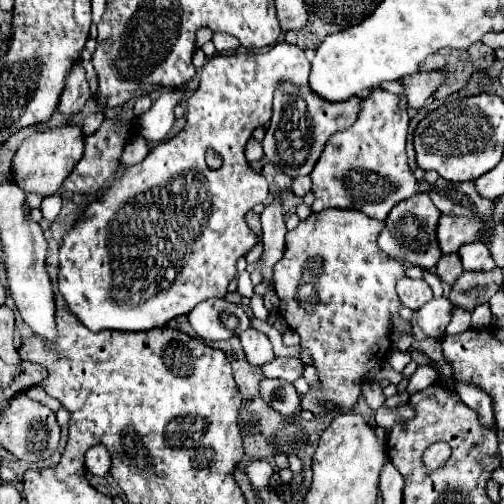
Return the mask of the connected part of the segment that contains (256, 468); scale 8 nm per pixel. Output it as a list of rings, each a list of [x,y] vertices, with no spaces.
[[[252,462],[248,468],[246,468],[246,472],[248,472],[248,478],[250,478],[250,482],[252,482],[252,486],[256,488],[256,490],[262,490],[264,486],[268,486],[268,480],[270,480],[270,476],[272,476],[272,468],[270,468],[270,464],[268,462]]]

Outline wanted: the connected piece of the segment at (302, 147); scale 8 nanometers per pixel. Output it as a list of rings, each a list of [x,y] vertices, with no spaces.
[[[282,84],[274,96],[274,114],[270,126],[266,128],[266,136],[262,140],[264,156],[278,166],[290,178],[308,176],[324,150],[326,140],[340,130],[350,128],[360,114],[360,98],[346,100],[344,104],[328,104],[320,100],[320,96],[312,96],[310,88],[296,88],[294,84]]]

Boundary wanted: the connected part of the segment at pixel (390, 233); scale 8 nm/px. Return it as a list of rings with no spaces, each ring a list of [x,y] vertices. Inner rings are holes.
[[[416,194],[410,200],[404,200],[392,208],[386,220],[386,228],[382,230],[378,238],[378,246],[392,256],[394,260],[400,260],[402,264],[416,264],[420,268],[434,268],[442,256],[440,246],[436,244],[436,220],[440,218],[440,210],[432,204],[428,194]]]

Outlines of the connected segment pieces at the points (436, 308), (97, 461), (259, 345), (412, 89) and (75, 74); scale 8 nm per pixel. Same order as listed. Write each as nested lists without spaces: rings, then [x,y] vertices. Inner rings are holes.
[[[434,298],[428,304],[424,304],[424,308],[420,308],[414,318],[418,322],[418,326],[430,336],[440,340],[444,336],[444,330],[452,318],[452,302],[448,298]]]
[[[102,444],[92,446],[86,452],[86,468],[94,474],[94,476],[106,476],[110,472],[110,454]]]
[[[248,328],[246,332],[240,334],[240,342],[242,342],[242,346],[244,346],[244,354],[246,354],[246,360],[248,360],[250,364],[262,366],[262,364],[266,364],[268,360],[274,358],[272,344],[270,344],[268,336],[262,334],[260,330]]]
[[[430,70],[430,72],[418,72],[416,76],[406,76],[406,98],[412,108],[422,108],[424,102],[446,82],[446,72]]]
[[[76,64],[76,68],[72,68],[72,76],[68,76],[64,96],[60,98],[60,104],[58,104],[58,112],[64,116],[78,114],[84,108],[88,98],[90,98],[90,88],[84,76],[84,68],[82,64]]]

